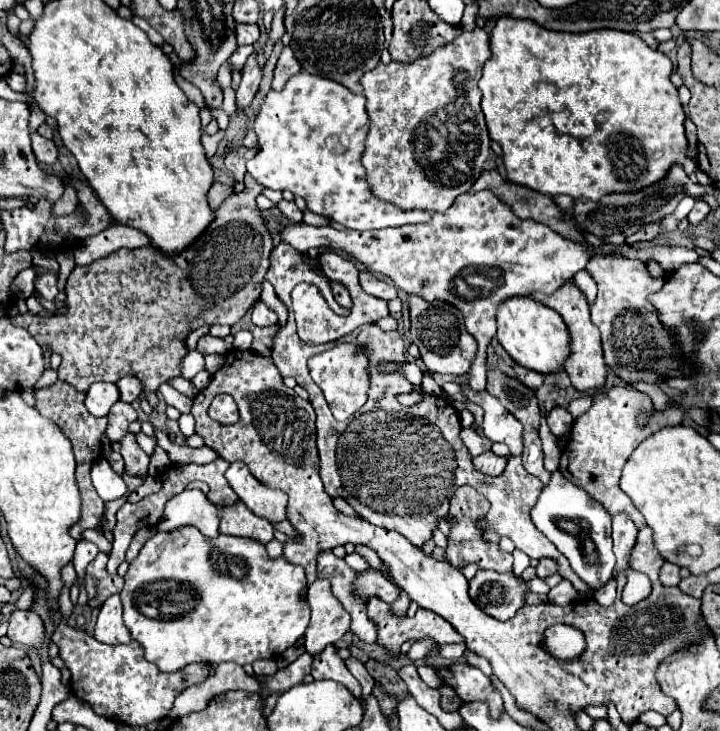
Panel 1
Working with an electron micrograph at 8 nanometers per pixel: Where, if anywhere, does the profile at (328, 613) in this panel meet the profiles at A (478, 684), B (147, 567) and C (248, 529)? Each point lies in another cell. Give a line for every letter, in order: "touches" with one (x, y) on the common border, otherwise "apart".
A: apart
B: touches (309, 610)
C: apart

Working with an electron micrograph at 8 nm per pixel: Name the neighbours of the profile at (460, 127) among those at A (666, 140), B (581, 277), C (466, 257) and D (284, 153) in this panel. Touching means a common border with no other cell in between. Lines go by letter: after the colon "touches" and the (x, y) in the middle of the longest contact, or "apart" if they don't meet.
A: touches (481, 91)
B: apart
C: touches (451, 203)
D: touches (365, 171)

